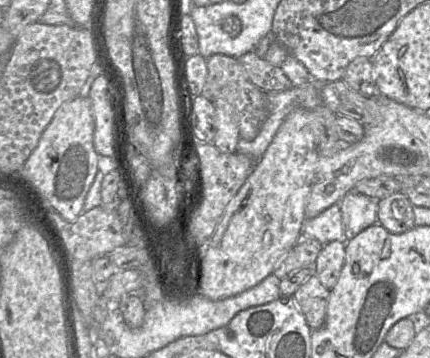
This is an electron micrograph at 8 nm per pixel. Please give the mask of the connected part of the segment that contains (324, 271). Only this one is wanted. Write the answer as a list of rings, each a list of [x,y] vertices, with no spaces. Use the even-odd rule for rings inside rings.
[[[335,240],[323,245],[314,263],[314,275],[328,290],[333,289],[339,280],[345,263],[345,243]]]

